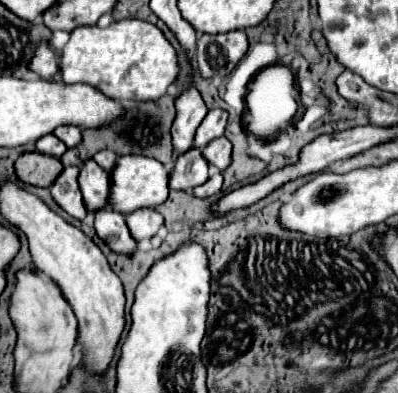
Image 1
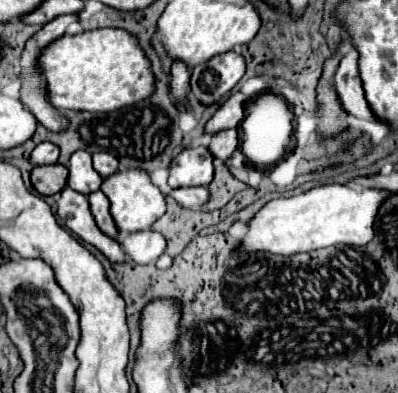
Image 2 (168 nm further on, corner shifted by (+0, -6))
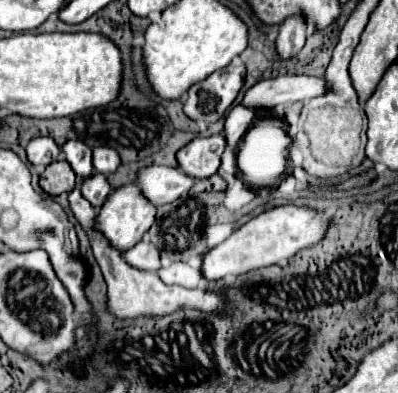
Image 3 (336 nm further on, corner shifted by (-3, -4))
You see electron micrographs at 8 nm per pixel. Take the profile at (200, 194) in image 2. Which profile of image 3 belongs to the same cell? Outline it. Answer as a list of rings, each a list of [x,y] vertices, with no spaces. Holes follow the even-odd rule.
[[[152,164],[138,170],[136,184],[146,200],[150,200],[150,204],[162,206],[178,200],[184,192],[188,192],[194,184],[194,178],[186,176],[178,168]]]

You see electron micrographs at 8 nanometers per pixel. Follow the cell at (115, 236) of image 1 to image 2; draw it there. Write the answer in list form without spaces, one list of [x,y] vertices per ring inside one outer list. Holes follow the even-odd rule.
[[[101,190],[93,192],[89,196],[89,204],[91,204],[91,214],[99,226],[99,230],[103,230],[107,236],[111,236],[113,240],[119,238],[119,230],[115,226],[115,222],[111,222],[111,214],[109,214],[109,202],[105,198],[105,194]]]

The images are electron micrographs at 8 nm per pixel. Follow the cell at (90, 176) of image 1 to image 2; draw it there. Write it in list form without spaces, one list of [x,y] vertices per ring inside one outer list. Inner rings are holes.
[[[75,152],[71,156],[69,164],[69,182],[67,182],[75,192],[89,196],[91,192],[99,190],[103,184],[101,174],[91,166],[91,154],[89,152]]]

